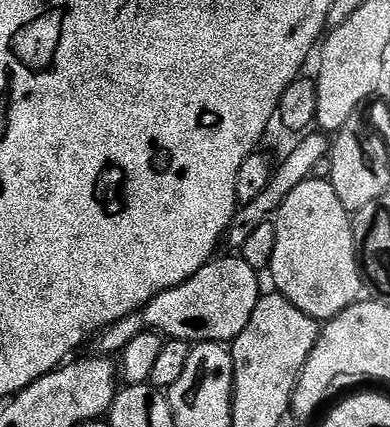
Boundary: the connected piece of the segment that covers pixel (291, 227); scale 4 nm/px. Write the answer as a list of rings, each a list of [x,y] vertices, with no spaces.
[[[311,177],[277,209],[275,252],[268,273],[273,274],[276,293],[282,294],[299,312],[318,320],[339,316],[362,297],[363,271],[359,243],[353,238],[353,219],[335,196],[332,182]]]

